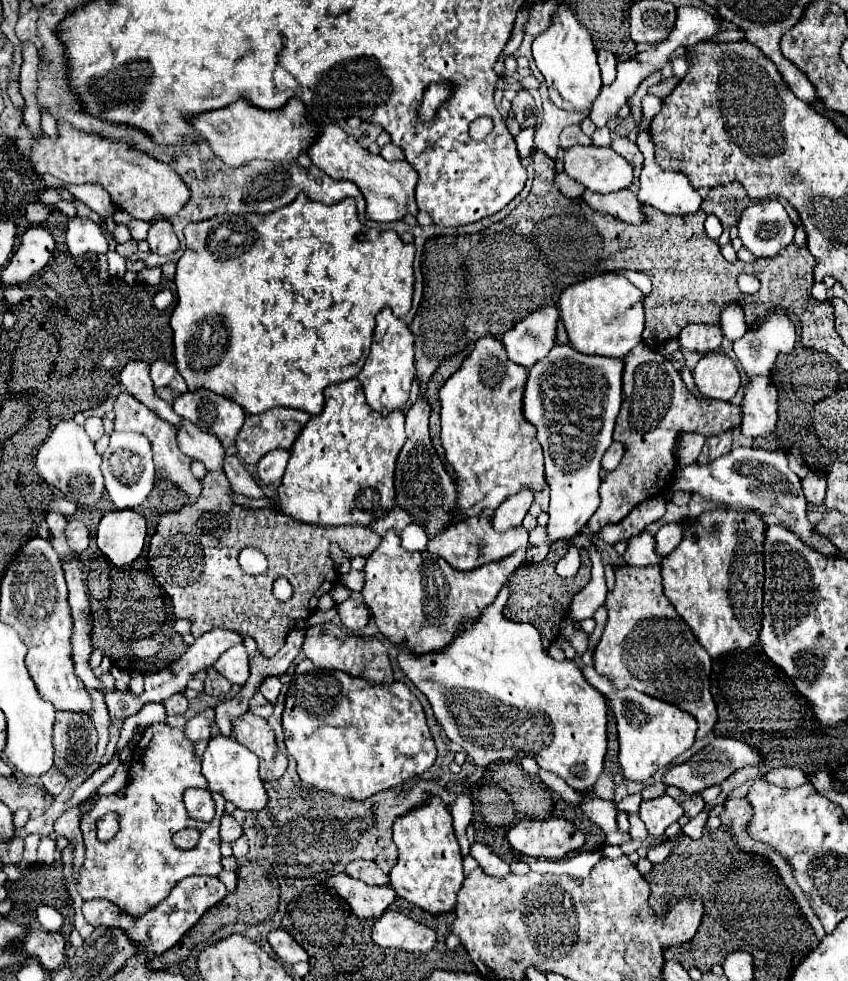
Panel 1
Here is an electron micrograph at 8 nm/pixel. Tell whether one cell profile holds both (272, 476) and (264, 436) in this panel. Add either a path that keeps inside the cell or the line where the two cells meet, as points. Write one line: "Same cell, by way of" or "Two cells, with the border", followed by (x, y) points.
Two cells, with the border (256, 464), (266, 454), (269, 454), (269, 451), (274, 451), (280, 448), (290, 449)

